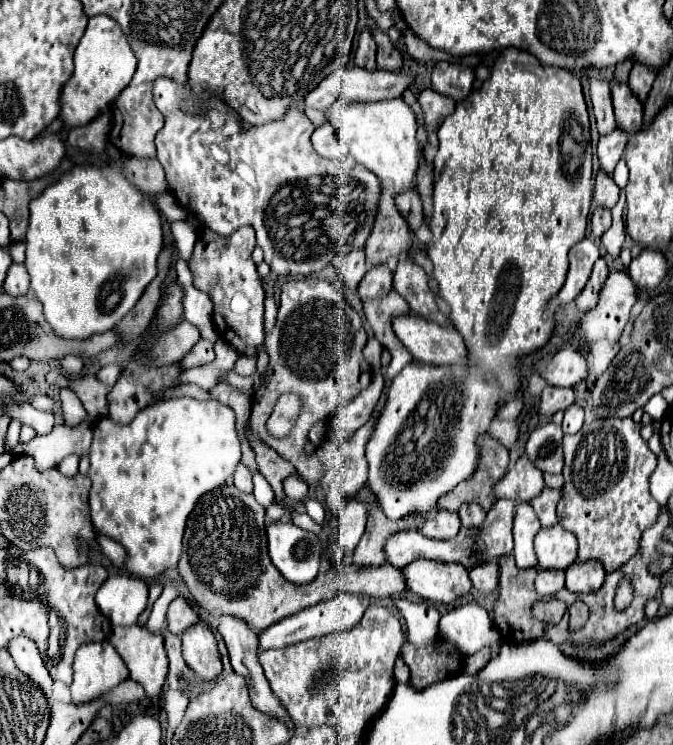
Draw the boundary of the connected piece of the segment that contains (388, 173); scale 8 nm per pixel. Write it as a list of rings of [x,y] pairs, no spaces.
[[[402,97],[376,101],[376,103],[334,103],[326,111],[328,123],[334,127],[336,139],[350,149],[350,155],[370,169],[376,177],[390,183],[394,193],[408,191],[414,185],[418,161],[422,157],[422,145],[416,139],[414,111]]]

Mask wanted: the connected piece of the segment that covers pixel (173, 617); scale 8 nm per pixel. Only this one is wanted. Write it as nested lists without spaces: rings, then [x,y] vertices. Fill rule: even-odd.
[[[176,597],[166,613],[166,625],[168,631],[174,635],[180,635],[182,631],[186,631],[190,625],[194,625],[198,621],[198,615],[194,613],[194,609],[188,605],[188,601],[184,597]]]

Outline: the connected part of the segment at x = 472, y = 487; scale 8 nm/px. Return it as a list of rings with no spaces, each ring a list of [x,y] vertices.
[[[482,435],[478,445],[482,445],[482,455],[476,475],[470,477],[466,483],[460,483],[450,495],[446,495],[446,499],[438,503],[438,509],[452,511],[452,507],[460,507],[466,501],[476,501],[478,505],[484,507],[484,511],[492,507],[494,503],[492,489],[508,471],[508,449],[500,445],[496,439],[492,439],[490,435]]]

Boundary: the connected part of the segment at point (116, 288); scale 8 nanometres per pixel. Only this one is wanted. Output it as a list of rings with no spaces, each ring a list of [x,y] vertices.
[[[110,157],[106,167],[96,167],[96,165],[74,165],[70,171],[66,171],[54,185],[48,185],[36,199],[30,201],[30,217],[28,217],[28,231],[26,231],[26,267],[32,277],[32,291],[36,293],[38,301],[44,307],[44,317],[54,327],[56,335],[62,335],[64,339],[88,339],[90,335],[108,331],[110,327],[118,325],[120,319],[136,305],[136,301],[142,297],[146,285],[156,277],[158,267],[158,255],[164,247],[164,233],[162,233],[162,219],[160,213],[154,205],[154,201],[144,195],[134,183],[130,183],[124,175],[124,165],[120,157]]]

